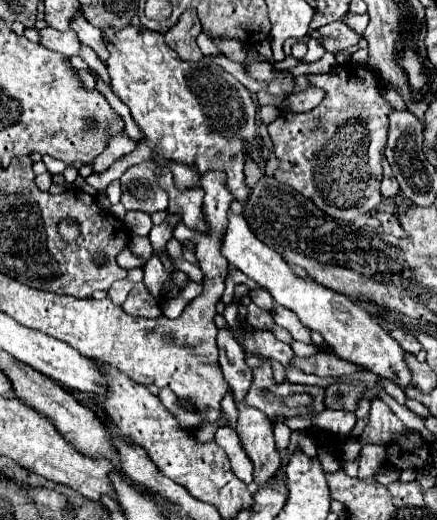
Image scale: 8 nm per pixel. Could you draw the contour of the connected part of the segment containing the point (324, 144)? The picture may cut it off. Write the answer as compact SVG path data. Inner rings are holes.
M347 63L347 65L339 65L335 67L331 73L325 73L325 75L307 75L309 77L309 85L311 87L319 87L325 91L325 99L313 109L313 111L307 111L307 113L293 113L293 111L281 111L279 117L269 123L269 137L275 145L275 155L279 159L279 167L275 169L275 179L293 187L295 191L299 191L301 195L305 195L307 199L311 199L321 211L325 211L327 215L333 215L335 219L347 219L347 221L353 221L355 217L363 215L363 213L369 213L371 209L375 209L379 203L381 203L381 179L383 179L383 167L381 167L381 161L385 157L385 143L387 143L387 133L389 133L389 113L393 111L391 103L383 97L383 81L381 77L377 75L377 71L373 71L369 65L355 65L355 63Z

